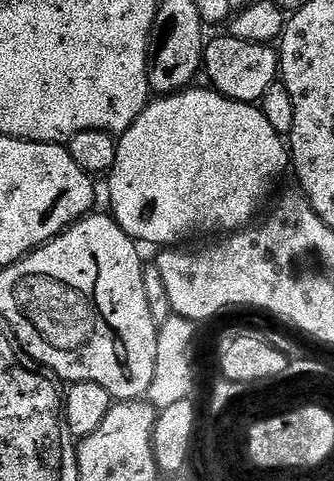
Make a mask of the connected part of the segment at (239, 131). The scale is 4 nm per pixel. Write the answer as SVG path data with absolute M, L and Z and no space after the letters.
M196 87L154 98L149 106L143 109L141 116L117 139L117 156L113 162L112 171L107 175L110 207L108 210L111 212L112 219L123 229L123 233L127 233L130 239L138 244L158 243L156 245L158 248L165 249L170 245L180 244L177 243L180 239L185 239L188 235L197 235L200 231L221 231L217 233L240 231L254 218L252 215L256 213L257 206L264 201L265 194L268 193L269 186L273 183L273 178L281 171L281 166L284 163L286 166L290 162L291 155L287 150L286 140L278 135L275 129L271 129L271 123L261 112L260 106L229 99L216 89L204 91L203 88Z

